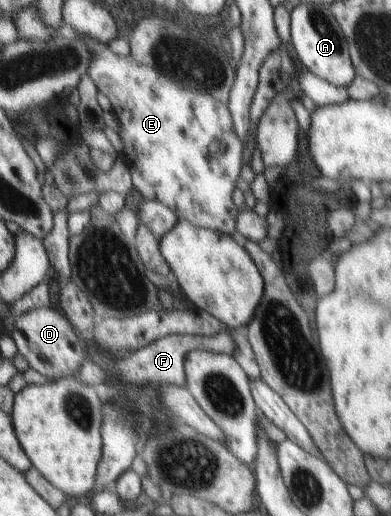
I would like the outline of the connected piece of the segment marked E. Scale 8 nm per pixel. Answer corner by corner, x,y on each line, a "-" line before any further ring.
81,35
81,39
91,51
91,64
89,65
88,75
94,81
95,86
99,91
103,91
108,95
112,102
113,109
119,119
124,121
124,125
120,125
119,135
122,137
124,147
122,153
126,153
124,162
129,167
134,179
134,184
137,186
137,190
142,195
144,201
156,201
165,204
168,208
171,208
179,220
186,220
195,224
199,228
208,228
212,231
217,231
226,235
232,235
236,233
236,217
238,217
238,209
232,201
232,191
236,189
236,181
240,177
240,169
242,169
242,143
240,139
236,137
234,133
234,125
232,125
232,117
230,117
230,111
228,111
228,105
226,103
220,103
216,101
212,95
208,97
208,93
200,93
200,91
190,91
190,89
184,89
180,85
176,84
170,79
166,79
156,69
137,64
130,56
118,57
109,48
108,45
102,42
93,40
92,38
86,38

